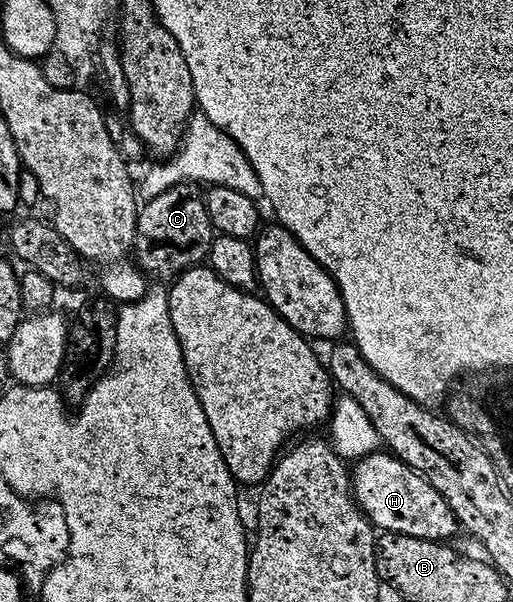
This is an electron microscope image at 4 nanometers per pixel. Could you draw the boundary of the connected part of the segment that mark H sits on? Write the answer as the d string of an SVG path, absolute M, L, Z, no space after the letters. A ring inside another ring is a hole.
M376 451L354 462L351 492L356 505L376 530L385 533L413 535L417 539L446 542L457 530L449 503L415 469L411 469L391 451Z

